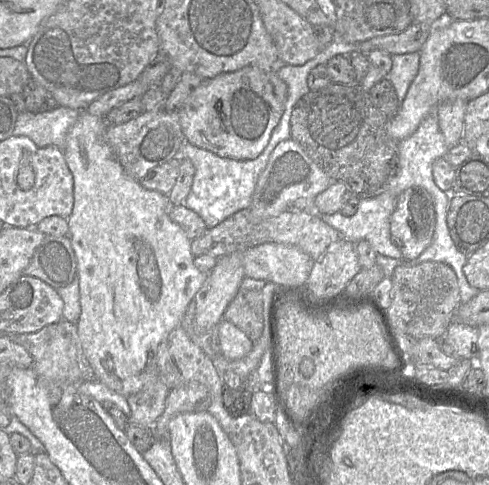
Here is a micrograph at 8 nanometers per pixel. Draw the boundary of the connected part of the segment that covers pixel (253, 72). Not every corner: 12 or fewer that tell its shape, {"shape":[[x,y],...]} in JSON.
{"shape":[[246,66],[197,86],[179,109],[188,142],[257,158],[287,84]]}

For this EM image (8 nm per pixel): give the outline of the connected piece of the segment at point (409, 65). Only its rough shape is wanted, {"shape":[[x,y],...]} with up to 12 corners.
{"shape":[[420,52],[391,55],[385,78],[400,105],[419,71]]}

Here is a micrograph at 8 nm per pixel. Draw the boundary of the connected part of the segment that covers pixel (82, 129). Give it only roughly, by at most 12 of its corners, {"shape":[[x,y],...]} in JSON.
{"shape":[[82,109],[63,154],[77,331],[127,398],[208,274]]}

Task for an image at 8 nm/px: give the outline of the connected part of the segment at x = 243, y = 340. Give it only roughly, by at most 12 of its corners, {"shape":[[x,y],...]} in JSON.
{"shape":[[222,319],[219,351],[227,360],[242,359],[254,343],[233,323]]}

